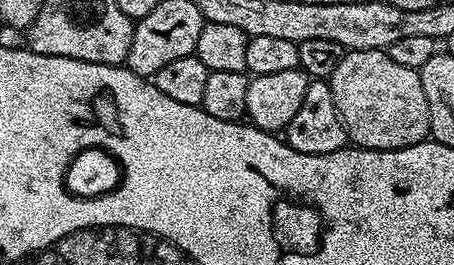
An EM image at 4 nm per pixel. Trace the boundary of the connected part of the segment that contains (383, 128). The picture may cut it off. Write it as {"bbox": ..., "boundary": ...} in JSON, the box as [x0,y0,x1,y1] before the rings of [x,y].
{"bbox":[331,50,431,150],"boundary":[[[349,50],[341,64],[333,68],[331,77],[333,100],[343,121],[350,145],[361,150],[400,150],[418,142],[428,141],[431,133],[429,100],[425,100],[425,88],[421,88],[421,76],[413,68],[405,68],[393,61],[386,50]]]}

